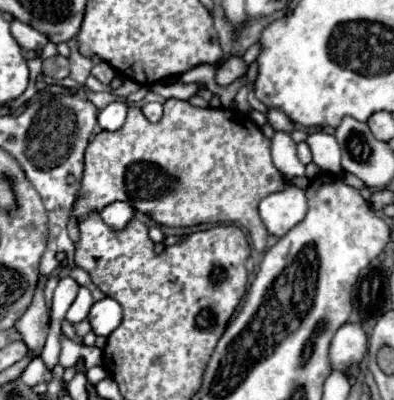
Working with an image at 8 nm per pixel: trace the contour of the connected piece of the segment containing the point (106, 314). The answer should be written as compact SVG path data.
M111 297L97 301L89 311L91 327L93 327L95 335L101 335L101 337L107 337L111 331L115 331L121 323L121 317L123 317L121 305Z

